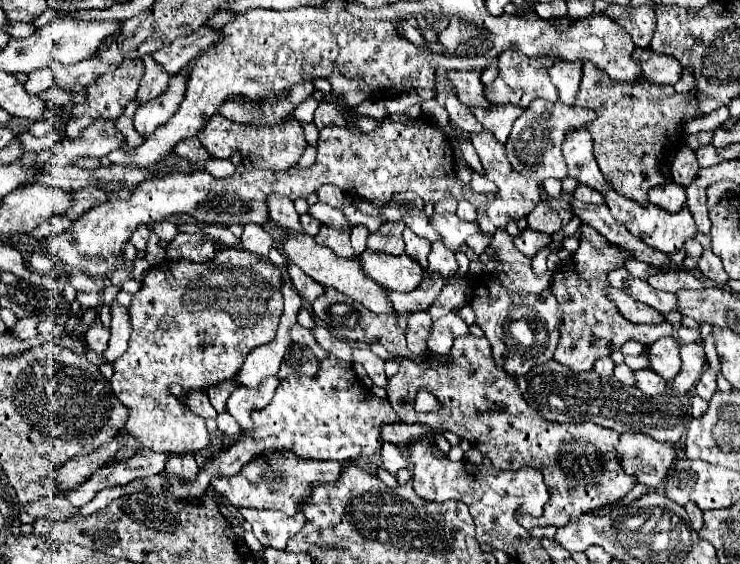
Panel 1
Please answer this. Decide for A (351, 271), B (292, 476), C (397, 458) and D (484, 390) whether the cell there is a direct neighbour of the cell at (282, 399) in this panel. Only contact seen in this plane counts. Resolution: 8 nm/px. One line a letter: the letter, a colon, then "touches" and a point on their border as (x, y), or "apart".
A: apart
B: touches (244, 465)
C: touches (379, 449)
D: touches (392, 407)

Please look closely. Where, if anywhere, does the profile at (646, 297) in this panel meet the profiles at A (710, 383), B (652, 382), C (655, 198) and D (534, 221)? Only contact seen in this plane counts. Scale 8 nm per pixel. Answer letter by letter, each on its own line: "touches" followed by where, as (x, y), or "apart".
A: apart
B: apart
C: apart
D: apart

